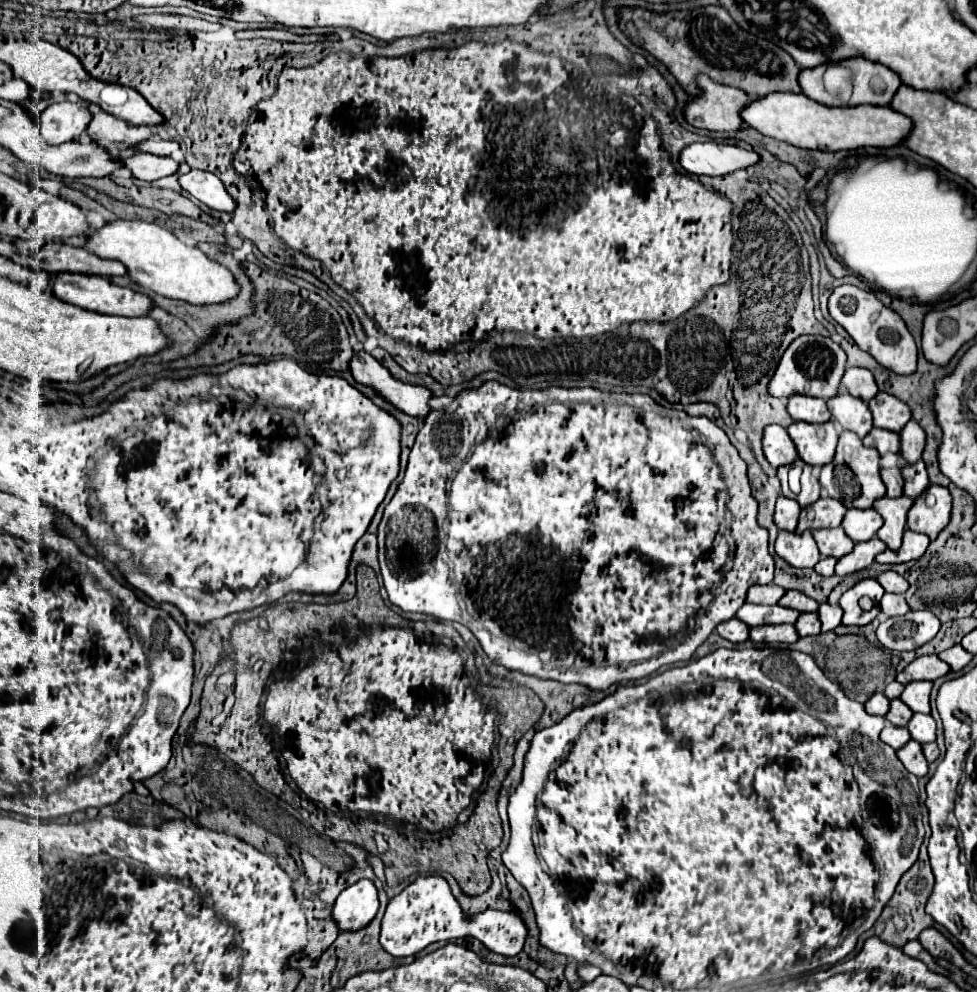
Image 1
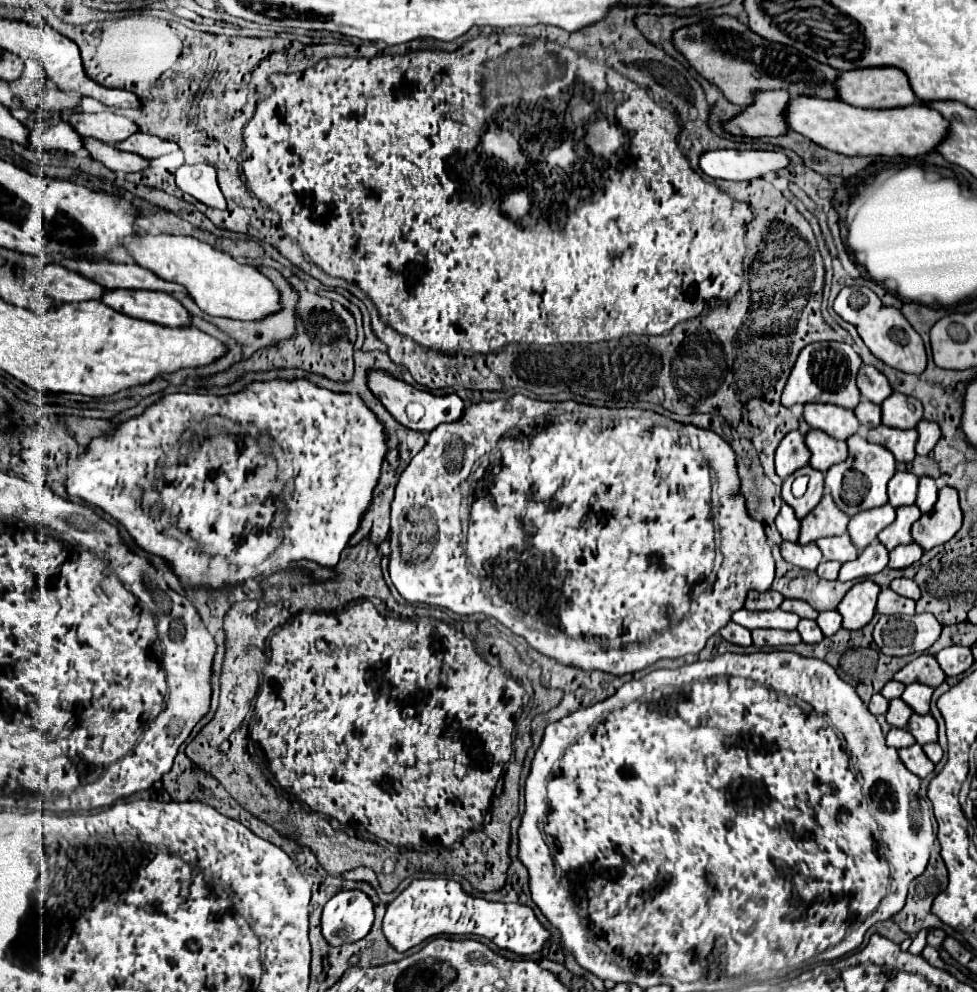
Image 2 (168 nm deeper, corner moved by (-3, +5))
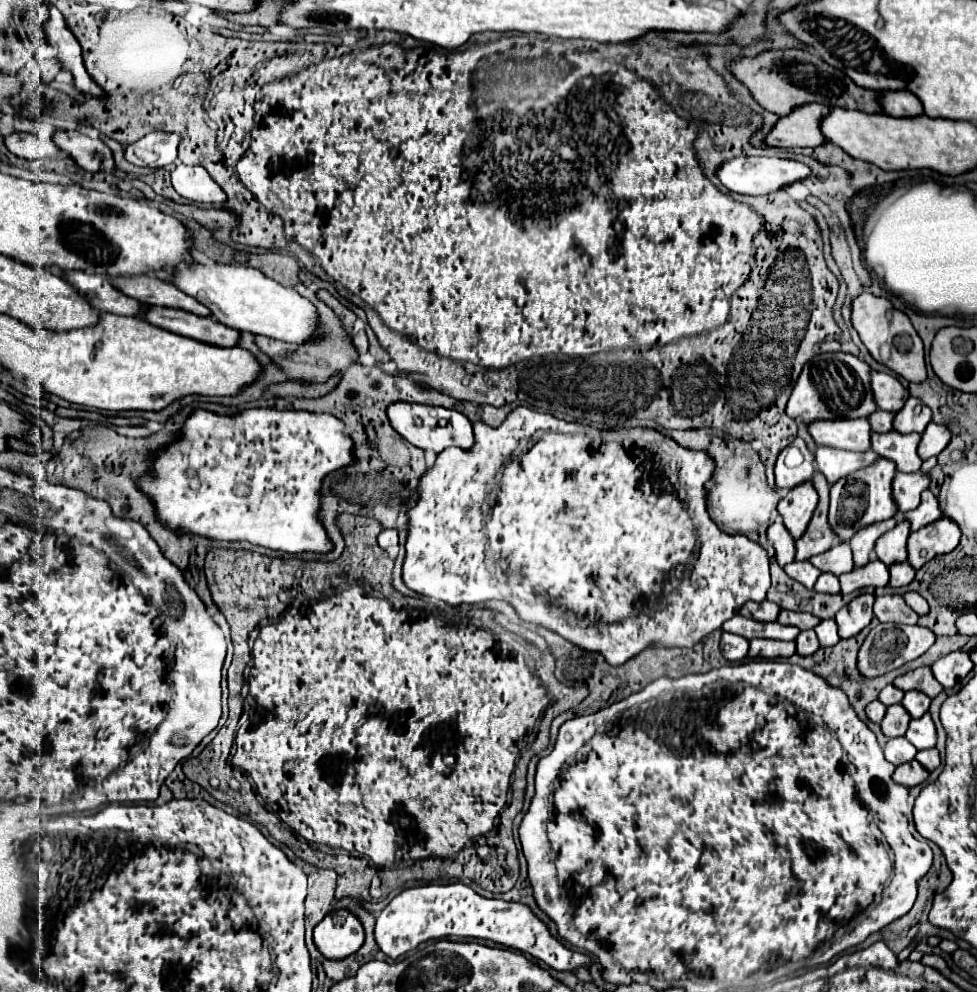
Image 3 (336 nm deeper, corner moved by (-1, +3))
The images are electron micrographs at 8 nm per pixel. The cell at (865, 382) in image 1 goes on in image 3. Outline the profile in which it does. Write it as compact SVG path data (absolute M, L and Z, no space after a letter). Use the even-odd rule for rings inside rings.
M871 371L871 389L877 407L891 413L899 411L905 399L909 397L907 389L893 375L879 373L879 371Z

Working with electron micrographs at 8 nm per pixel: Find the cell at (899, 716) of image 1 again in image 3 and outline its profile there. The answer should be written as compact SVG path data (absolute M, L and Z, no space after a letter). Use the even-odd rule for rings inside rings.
M891 705L887 707L887 713L885 713L885 719L881 721L881 729L887 737L901 737L905 735L907 731L907 725L909 725L909 713L905 711L905 707L901 705Z

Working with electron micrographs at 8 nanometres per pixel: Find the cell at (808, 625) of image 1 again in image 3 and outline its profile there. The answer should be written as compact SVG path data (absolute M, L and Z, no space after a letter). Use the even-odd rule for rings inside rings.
M807 629L807 631L801 631L799 637L795 639L797 643L797 653L799 655L811 655L819 649L819 641L817 641L817 635L813 629Z

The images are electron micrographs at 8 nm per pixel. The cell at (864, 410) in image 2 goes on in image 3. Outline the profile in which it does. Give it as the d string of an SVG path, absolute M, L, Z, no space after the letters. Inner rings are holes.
M873 411L869 415L869 423L871 423L871 429L877 431L877 433L883 433L883 431L889 431L893 427L893 413L889 411Z

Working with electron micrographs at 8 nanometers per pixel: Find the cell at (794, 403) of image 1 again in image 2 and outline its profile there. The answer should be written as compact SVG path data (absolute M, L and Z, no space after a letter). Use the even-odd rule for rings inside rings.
M809 403L805 405L805 421L811 429L821 429L835 439L849 439L853 433L859 431L861 423L857 421L855 413L837 405L823 405L823 403Z

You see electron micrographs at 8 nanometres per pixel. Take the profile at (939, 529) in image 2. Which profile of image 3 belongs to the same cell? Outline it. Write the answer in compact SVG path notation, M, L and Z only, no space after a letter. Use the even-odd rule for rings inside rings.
M941 517L935 523L929 523L927 527L913 531L909 535L909 543L907 543L909 557L907 557L907 561L915 569L919 569L931 557L935 557L939 553L953 551L957 547L959 539L961 539L961 529L957 527L957 523L949 517Z

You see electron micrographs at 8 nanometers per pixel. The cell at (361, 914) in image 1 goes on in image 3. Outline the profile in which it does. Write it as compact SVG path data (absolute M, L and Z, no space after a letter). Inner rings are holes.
M333 909L315 925L313 939L325 957L343 959L363 945L365 931L355 913L349 909Z

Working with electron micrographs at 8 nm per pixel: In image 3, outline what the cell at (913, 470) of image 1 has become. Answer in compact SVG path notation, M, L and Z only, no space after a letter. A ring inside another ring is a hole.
M925 489L921 495L921 505L915 511L909 511L905 515L905 519L911 521L911 531L917 531L921 527L925 527L927 523L933 523L935 519L941 517L941 509L939 509L939 501L937 497Z

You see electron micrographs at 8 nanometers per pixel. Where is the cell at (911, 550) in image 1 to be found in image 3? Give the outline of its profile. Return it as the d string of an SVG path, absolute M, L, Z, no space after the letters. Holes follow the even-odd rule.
M903 561L903 563L893 563L893 565L889 567L889 571L891 571L891 581L889 581L891 587L909 585L909 583L913 581L913 577L915 577L915 569L913 569L911 563L907 563L907 561Z

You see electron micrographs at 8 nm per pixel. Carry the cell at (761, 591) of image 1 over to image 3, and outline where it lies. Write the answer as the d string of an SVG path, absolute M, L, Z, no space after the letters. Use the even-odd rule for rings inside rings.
M763 601L763 603L747 603L741 607L741 615L743 617L749 617L749 619L757 619L757 621L777 621L777 615L779 615L779 605L771 603L771 601Z

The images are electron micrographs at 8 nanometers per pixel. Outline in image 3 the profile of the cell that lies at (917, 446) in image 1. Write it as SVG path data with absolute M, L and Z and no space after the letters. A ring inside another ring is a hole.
M929 423L927 429L921 435L921 443L919 443L919 457L925 461L929 457L937 457L943 447L947 447L951 439L951 433L947 431L947 427L937 425L937 423Z

